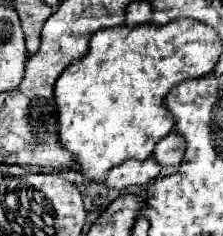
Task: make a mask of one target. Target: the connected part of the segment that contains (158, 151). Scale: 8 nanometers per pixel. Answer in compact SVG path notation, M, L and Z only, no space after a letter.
M174 129L170 135L166 135L164 139L160 139L160 143L156 143L152 157L162 167L178 167L182 163L184 149L186 149L184 137Z

